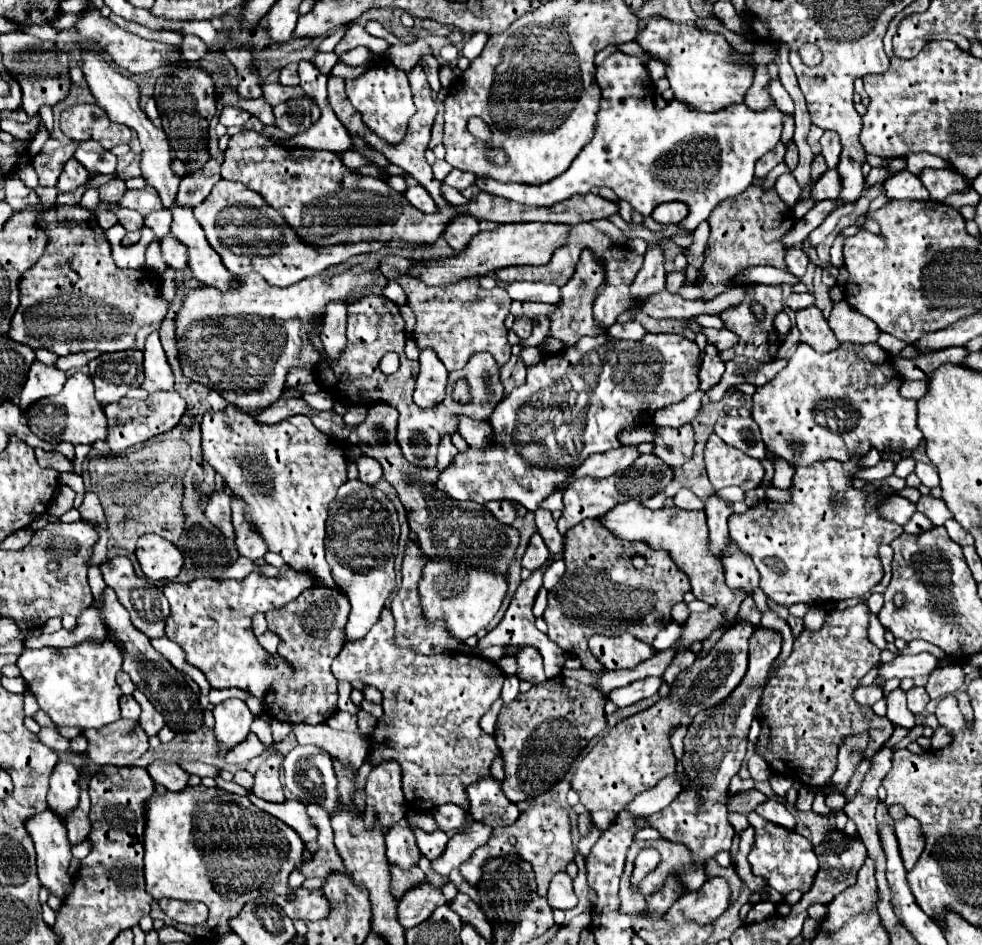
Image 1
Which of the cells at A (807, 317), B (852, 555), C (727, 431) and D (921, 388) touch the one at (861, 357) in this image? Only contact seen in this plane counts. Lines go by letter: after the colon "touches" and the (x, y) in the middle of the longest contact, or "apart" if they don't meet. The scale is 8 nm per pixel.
A: touches (818, 351)
B: touches (828, 459)
C: touches (760, 434)
D: touches (904, 395)

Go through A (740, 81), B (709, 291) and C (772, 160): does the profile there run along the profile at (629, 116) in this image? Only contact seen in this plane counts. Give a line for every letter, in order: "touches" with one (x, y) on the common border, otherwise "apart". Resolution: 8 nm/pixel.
A: touches (703, 110)
B: touches (725, 200)
C: touches (763, 155)

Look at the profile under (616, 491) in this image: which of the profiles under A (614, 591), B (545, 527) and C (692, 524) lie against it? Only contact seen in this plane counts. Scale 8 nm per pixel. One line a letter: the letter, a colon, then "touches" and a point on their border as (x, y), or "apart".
A: touches (578, 523)
B: touches (559, 531)
C: touches (617, 504)

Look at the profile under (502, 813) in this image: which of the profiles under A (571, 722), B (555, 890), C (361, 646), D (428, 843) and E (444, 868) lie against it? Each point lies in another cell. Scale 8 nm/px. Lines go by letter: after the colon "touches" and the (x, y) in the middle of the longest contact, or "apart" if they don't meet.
A: touches (505, 794)
B: apart
C: touches (469, 785)
D: apart
E: touches (484, 823)

